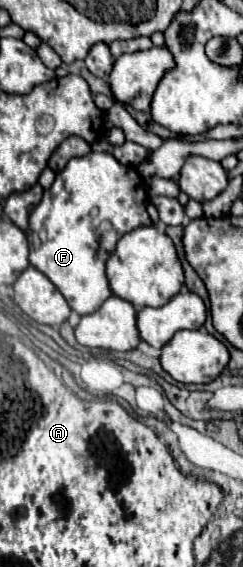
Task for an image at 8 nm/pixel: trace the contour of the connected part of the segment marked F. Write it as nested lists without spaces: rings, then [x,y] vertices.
[[[89,152],[81,158],[71,158],[67,166],[55,176],[51,188],[43,192],[41,202],[29,214],[29,226],[25,230],[29,242],[29,264],[43,272],[59,288],[71,310],[77,314],[91,314],[103,304],[103,300],[111,296],[105,276],[107,252],[115,248],[117,240],[125,232],[131,232],[143,224],[151,224],[145,206],[147,190],[135,168],[119,164],[107,152]]]

